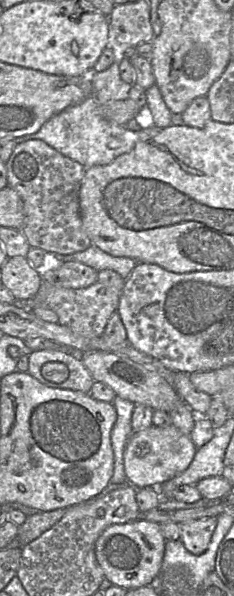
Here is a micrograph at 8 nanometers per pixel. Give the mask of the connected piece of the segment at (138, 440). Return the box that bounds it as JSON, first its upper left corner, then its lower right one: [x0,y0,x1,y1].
[124,424,196,489]

